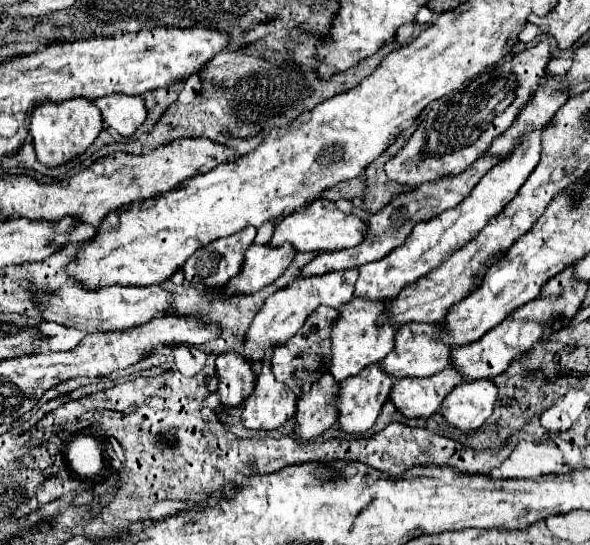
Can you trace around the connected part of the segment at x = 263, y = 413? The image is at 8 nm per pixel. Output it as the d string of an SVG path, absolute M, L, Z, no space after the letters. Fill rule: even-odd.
M265 359L261 371L257 369L253 393L243 401L243 425L247 429L279 429L295 415L295 407L297 395L293 395L283 383L277 383L271 373L271 359Z

